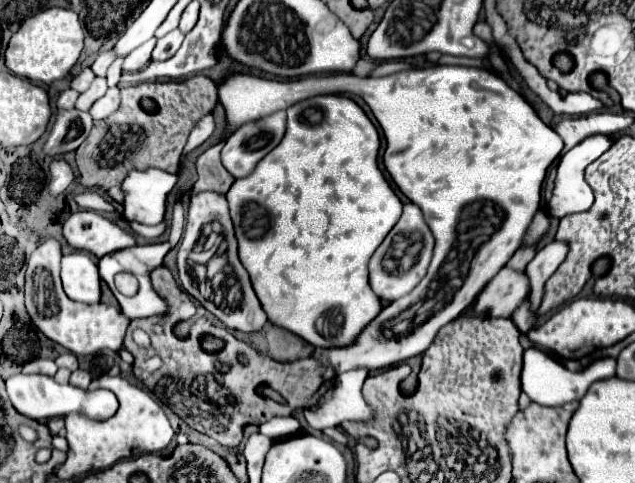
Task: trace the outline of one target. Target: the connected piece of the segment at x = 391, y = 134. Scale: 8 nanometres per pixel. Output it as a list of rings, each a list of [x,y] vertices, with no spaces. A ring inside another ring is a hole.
[[[450,65],[408,69],[386,77],[356,77],[344,73],[290,81],[264,79],[252,73],[230,73],[218,85],[218,99],[226,111],[226,127],[220,141],[226,141],[236,127],[324,93],[356,93],[370,105],[388,143],[384,151],[384,167],[400,191],[422,209],[424,219],[436,239],[428,273],[412,293],[384,307],[382,313],[362,331],[354,345],[340,349],[316,349],[314,353],[324,363],[332,363],[336,369],[344,367],[344,371],[348,371],[354,367],[368,367],[374,371],[424,353],[440,327],[456,319],[462,311],[470,309],[484,285],[488,285],[488,281],[492,281],[492,277],[496,277],[496,273],[508,265],[512,255],[520,249],[532,217],[540,209],[542,181],[548,167],[556,161],[556,157],[562,155],[564,145],[558,133],[548,127],[536,115],[536,111],[494,71]]]

